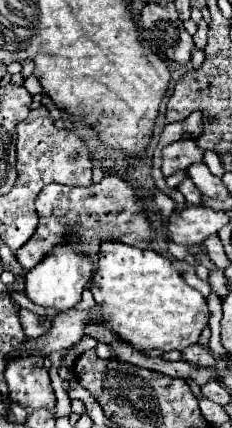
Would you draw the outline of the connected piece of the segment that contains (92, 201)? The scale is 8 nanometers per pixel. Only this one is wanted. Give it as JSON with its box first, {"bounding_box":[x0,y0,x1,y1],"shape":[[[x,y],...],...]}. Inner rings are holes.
{"bounding_box":[16,176,154,274],"shape":[[[104,176],[102,182],[92,184],[92,188],[72,188],[64,184],[50,184],[42,188],[42,192],[36,198],[36,212],[40,216],[38,228],[34,236],[16,252],[16,258],[24,270],[34,268],[40,264],[54,246],[70,244],[74,250],[82,252],[92,262],[92,274],[98,266],[98,252],[102,242],[122,242],[136,248],[154,248],[154,230],[150,216],[144,210],[144,198],[136,194],[136,190],[118,176]],[[100,212],[108,212],[104,218],[98,218]],[[78,228],[90,228],[94,234],[90,240],[84,240],[84,236],[78,236]]]}

